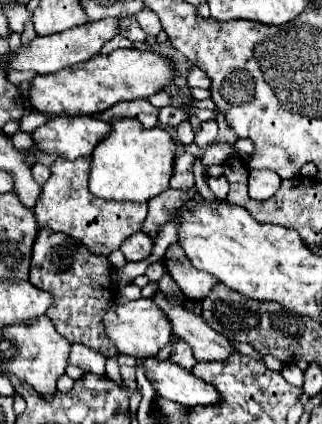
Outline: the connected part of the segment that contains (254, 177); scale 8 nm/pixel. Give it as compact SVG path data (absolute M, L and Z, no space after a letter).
M251 170L249 172L249 196L255 200L267 200L279 190L281 178L271 170Z

